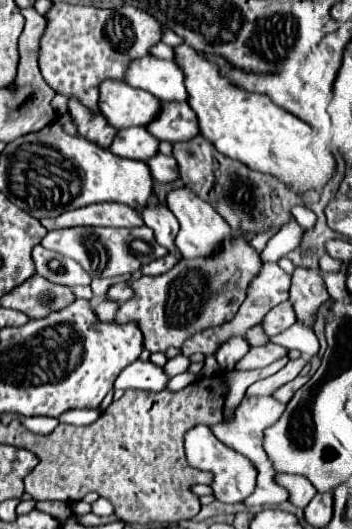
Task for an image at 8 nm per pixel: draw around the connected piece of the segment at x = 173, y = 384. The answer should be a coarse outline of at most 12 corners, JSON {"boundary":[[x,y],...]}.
{"boundary":[[185,372],[172,377],[167,389],[179,391],[196,380]]}

